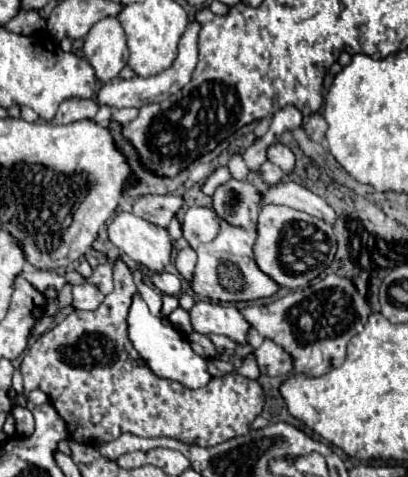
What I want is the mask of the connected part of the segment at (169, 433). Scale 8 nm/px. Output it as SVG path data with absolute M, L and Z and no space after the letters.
M118 259L114 265L114 291L106 295L102 305L94 311L74 309L62 323L44 333L26 351L20 365L20 373L24 377L24 393L28 395L36 387L44 391L58 415L64 419L70 439L86 445L108 443L122 433L134 433L138 437L172 437L190 445L214 447L232 437L246 435L250 431L248 425L262 413L262 387L256 381L238 375L238 371L232 371L224 377L214 377L206 387L200 389L188 389L170 379L158 379L158 375L154 375L150 367L142 363L142 357L138 355L138 351L134 351L126 333L126 317L134 293L136 283L132 279L132 273L128 265Z

